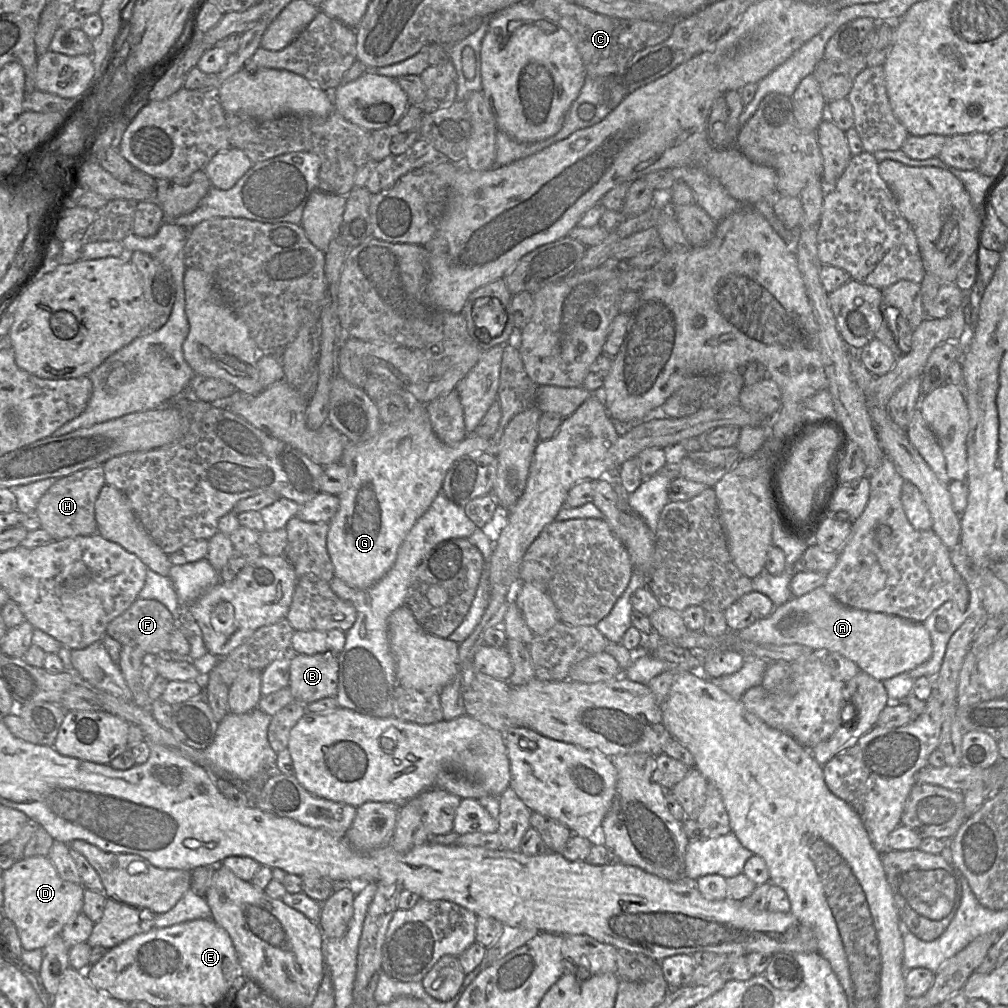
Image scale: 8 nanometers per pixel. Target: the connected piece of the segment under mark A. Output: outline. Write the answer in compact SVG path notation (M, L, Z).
M823 586L776 606L770 615L739 630L738 636L759 644L802 644L814 652L837 652L853 661L860 671L879 681L909 672L932 655L932 639L921 622L846 606Z

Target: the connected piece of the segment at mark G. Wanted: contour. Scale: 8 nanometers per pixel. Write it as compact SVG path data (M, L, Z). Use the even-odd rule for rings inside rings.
M417 402L410 403L408 414L399 421L383 424L380 431L369 441L359 444L348 442L340 460L340 463L346 467L348 472L347 488L338 495L340 500L339 510L329 522L327 534L327 550L334 566L335 576L357 589L367 589L378 582L394 565L399 548L409 531L441 492L443 480L452 464L461 456L486 452L488 447L489 439L474 434L468 434L461 442L454 445L447 445L441 442L432 429L426 405Z

